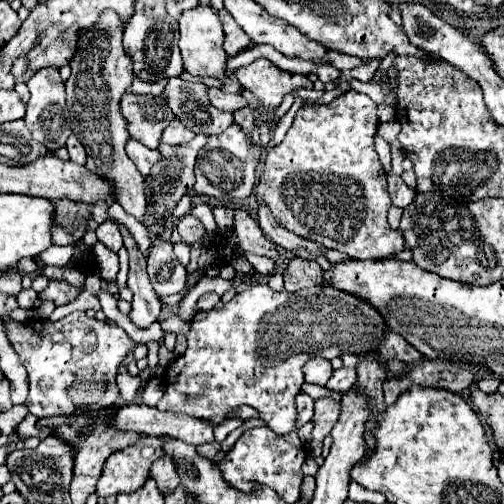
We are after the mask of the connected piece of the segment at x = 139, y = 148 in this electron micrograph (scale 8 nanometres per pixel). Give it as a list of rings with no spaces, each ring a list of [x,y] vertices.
[[[129,139],[127,141],[127,147],[125,147],[129,159],[137,165],[137,169],[141,171],[143,177],[149,175],[149,169],[161,159],[161,153],[159,151],[153,151],[153,149],[147,149],[143,143],[135,141],[135,139]]]

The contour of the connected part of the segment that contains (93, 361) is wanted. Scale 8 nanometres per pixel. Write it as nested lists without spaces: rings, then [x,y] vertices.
[[[75,311],[75,313],[69,313],[67,317],[55,321],[55,323],[49,323],[49,321],[29,321],[29,323],[5,323],[5,333],[7,333],[7,339],[9,343],[13,345],[15,353],[19,355],[21,359],[21,365],[27,369],[29,373],[29,397],[27,397],[27,407],[33,415],[37,417],[51,417],[51,415],[63,415],[63,417],[69,417],[69,415],[75,415],[77,411],[101,411],[101,409],[111,409],[115,405],[119,405],[119,387],[115,383],[115,377],[117,377],[117,369],[119,365],[123,363],[123,359],[127,357],[129,351],[133,351],[135,343],[127,337],[127,333],[121,329],[121,327],[115,327],[115,325],[109,325],[109,323],[101,323],[97,319],[91,319],[87,317],[83,311]]]

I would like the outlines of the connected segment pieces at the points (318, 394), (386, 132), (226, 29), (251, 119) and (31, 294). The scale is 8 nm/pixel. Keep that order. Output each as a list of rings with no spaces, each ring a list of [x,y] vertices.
[[[303,383],[301,393],[309,395],[311,399],[321,399],[321,397],[327,397],[327,399],[335,399],[337,403],[341,403],[341,393],[335,393],[335,391],[331,393],[331,391],[327,391],[325,387],[319,387],[319,385],[307,385],[307,383]]]
[[[389,121],[389,123],[381,123],[381,127],[379,127],[379,133],[377,133],[377,135],[391,143],[391,141],[395,141],[395,139],[397,139],[399,131],[401,131],[399,123],[397,123],[397,121]]]
[[[227,9],[219,11],[219,19],[223,23],[223,33],[225,33],[223,47],[227,51],[227,57],[235,57],[255,45],[255,41],[249,39],[249,35],[235,23],[235,19],[231,19],[231,13]]]
[[[243,107],[243,109],[233,111],[233,123],[239,125],[247,133],[247,137],[251,137],[253,125],[255,125],[255,115],[253,115],[251,107]]]
[[[27,289],[27,291],[21,291],[21,293],[17,295],[17,303],[19,303],[19,307],[21,307],[21,309],[25,309],[25,311],[33,309],[35,301],[37,301],[37,293],[35,293],[33,289]]]

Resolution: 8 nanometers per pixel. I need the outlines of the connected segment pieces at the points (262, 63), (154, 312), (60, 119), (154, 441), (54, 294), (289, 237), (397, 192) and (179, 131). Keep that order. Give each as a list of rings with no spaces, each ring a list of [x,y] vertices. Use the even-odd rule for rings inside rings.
[[[257,59],[247,67],[235,71],[239,85],[251,91],[259,99],[259,107],[275,111],[287,93],[295,93],[299,87],[313,89],[313,83],[305,75],[295,75],[277,69],[269,59]]]
[[[125,225],[121,227],[121,235],[125,241],[125,249],[129,253],[129,279],[127,279],[127,287],[133,291],[133,309],[129,313],[129,319],[139,327],[139,329],[147,329],[151,323],[155,323],[159,319],[161,313],[161,301],[155,295],[151,281],[147,277],[145,271],[145,257],[139,251],[137,241],[133,239],[133,235],[127,231]]]
[[[43,67],[39,69],[29,81],[27,87],[31,91],[31,99],[27,103],[27,115],[25,123],[33,137],[41,141],[49,151],[57,151],[59,147],[65,147],[67,137],[71,135],[71,125],[69,125],[69,115],[67,115],[67,105],[65,105],[65,83],[59,75],[57,67]]]
[[[141,437],[131,447],[115,451],[103,467],[95,493],[99,497],[109,497],[137,491],[147,481],[153,461],[163,455],[165,451],[159,437]]]
[[[49,281],[49,287],[41,293],[41,299],[49,299],[55,305],[63,305],[73,301],[79,295],[79,289],[65,281]]]
[[[259,204],[257,217],[261,224],[259,225],[261,231],[263,231],[275,245],[279,245],[279,247],[283,247],[283,249],[289,249],[289,251],[295,251],[297,247],[307,247],[313,255],[319,255],[317,249],[321,249],[321,245],[315,245],[315,243],[311,243],[311,241],[307,241],[307,239],[301,239],[301,237],[297,237],[295,233],[279,227],[279,223],[275,223],[275,217],[271,215],[271,211],[269,211],[265,205]]]
[[[389,173],[387,177],[389,177],[389,197],[395,201],[395,205],[397,207],[411,205],[415,201],[417,191],[413,187],[407,187],[403,183],[403,179],[399,175],[395,175],[395,173]]]
[[[173,117],[173,121],[169,123],[169,127],[163,131],[161,141],[171,143],[171,145],[179,145],[179,143],[189,143],[193,139],[193,131],[189,131],[187,127],[183,127],[183,123],[179,119]]]

